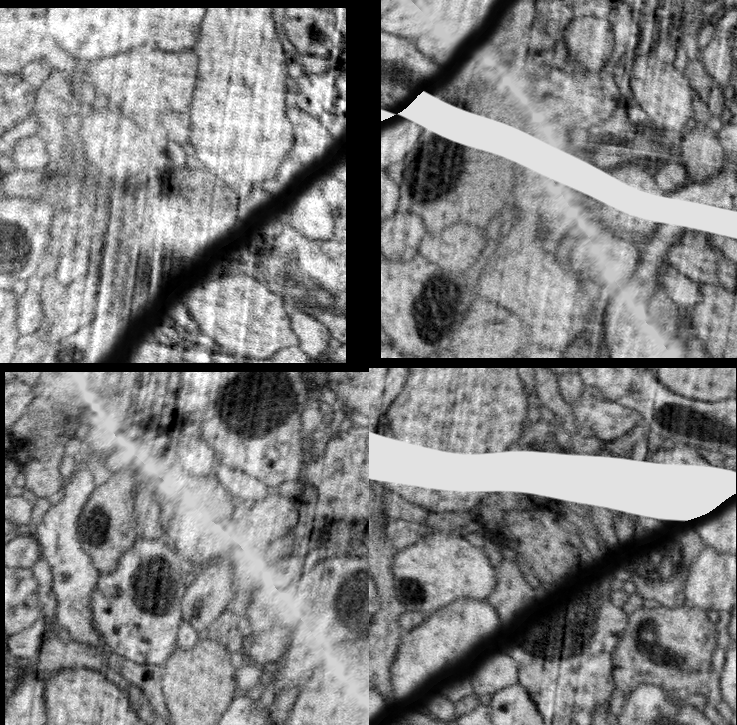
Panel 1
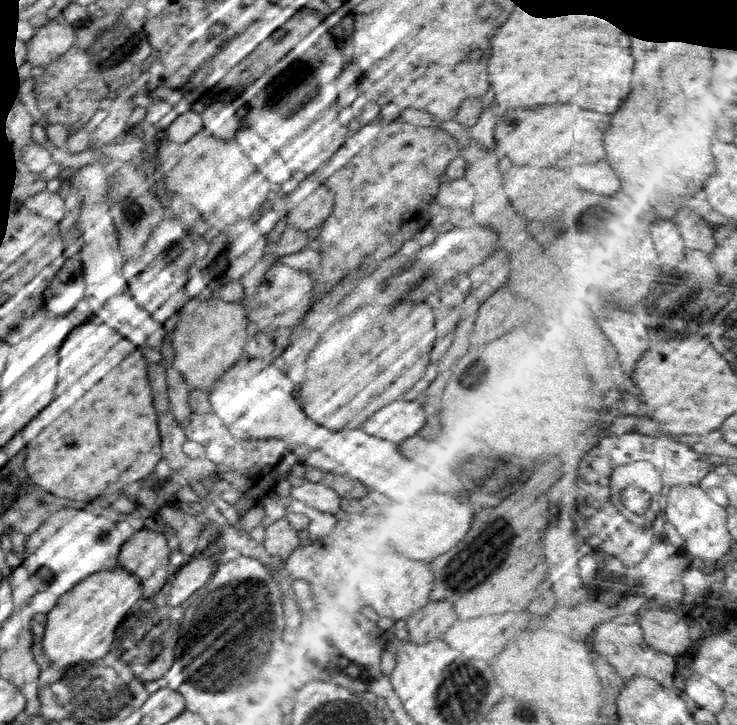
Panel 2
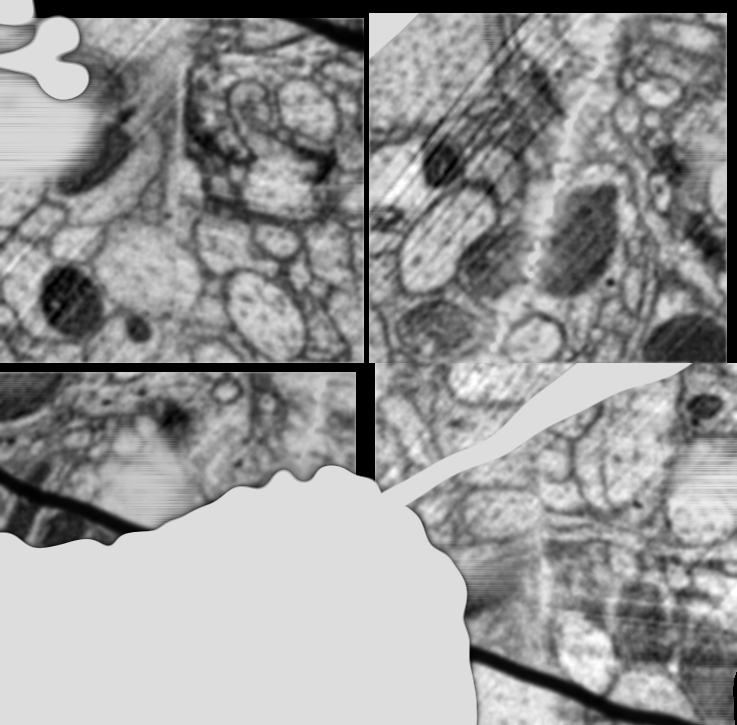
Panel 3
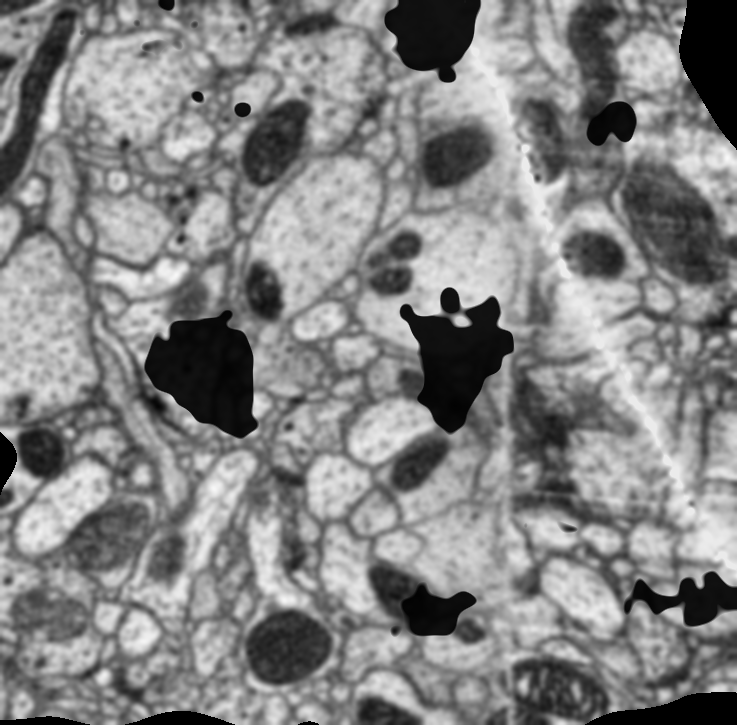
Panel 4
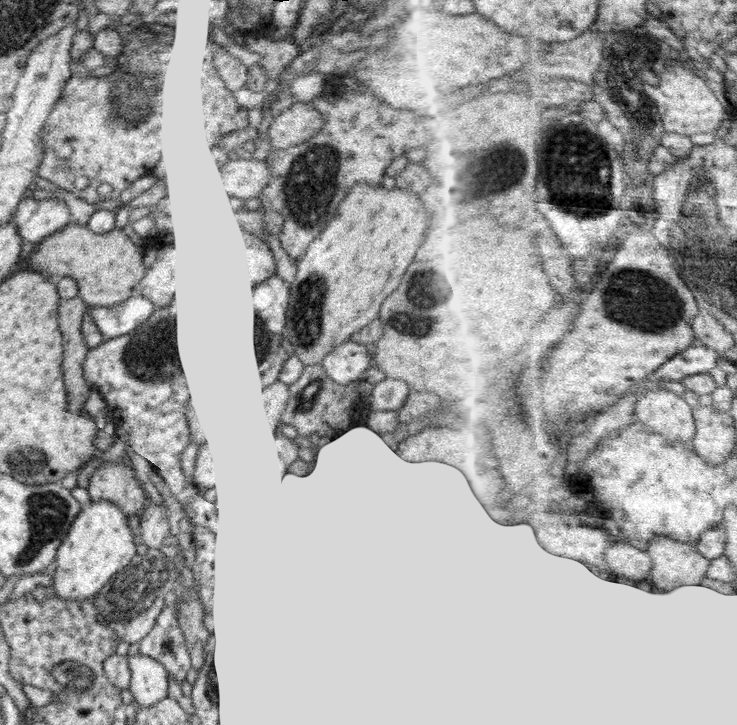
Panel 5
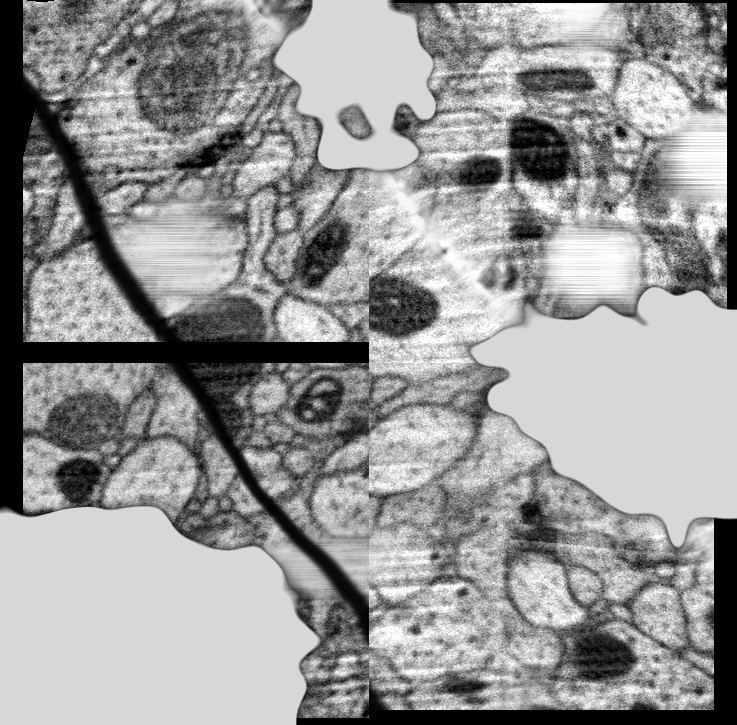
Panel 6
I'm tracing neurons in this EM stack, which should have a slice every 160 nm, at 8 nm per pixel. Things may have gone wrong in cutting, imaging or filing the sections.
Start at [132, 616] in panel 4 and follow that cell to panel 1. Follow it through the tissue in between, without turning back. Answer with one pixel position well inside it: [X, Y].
[518, 723]

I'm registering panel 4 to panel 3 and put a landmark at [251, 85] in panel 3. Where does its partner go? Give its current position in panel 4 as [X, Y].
[578, 381]

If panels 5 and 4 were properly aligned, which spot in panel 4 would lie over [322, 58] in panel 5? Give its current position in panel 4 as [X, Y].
[298, 12]

